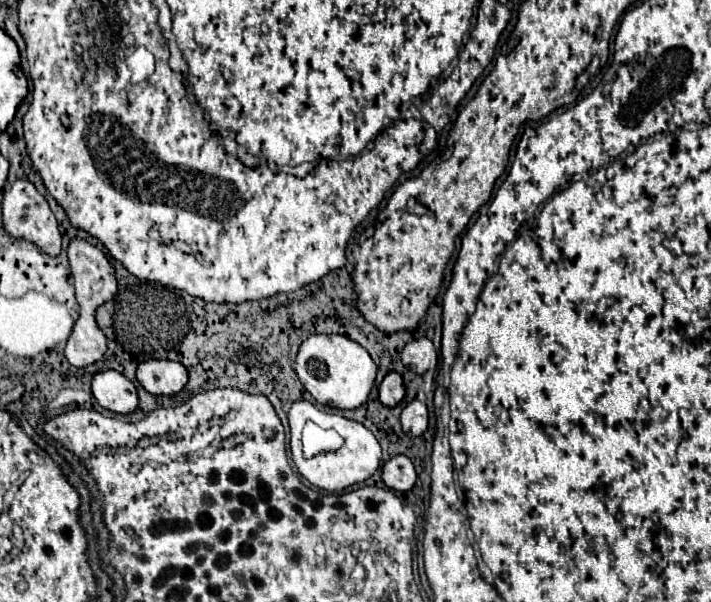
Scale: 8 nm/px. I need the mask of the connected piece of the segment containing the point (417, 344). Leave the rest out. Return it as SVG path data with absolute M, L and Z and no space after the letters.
M423 336L405 344L405 348L401 350L401 360L411 372L425 374L427 370L437 366L437 352L433 342Z

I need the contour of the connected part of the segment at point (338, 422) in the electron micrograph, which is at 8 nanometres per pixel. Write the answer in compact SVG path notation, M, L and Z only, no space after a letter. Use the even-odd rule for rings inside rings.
M299 400L291 406L289 410L289 428L291 428L291 452L293 452L293 462L297 466L297 470L317 488L325 490L325 492L341 492L345 490L347 486L353 486L353 484L359 484L359 482L365 482L367 478L371 478L377 468L381 466L381 446L375 438L375 434L365 428L361 422L355 422L355 420L349 420L349 418L343 418L339 414L331 414L331 412L323 412L319 410L317 406L313 406L311 402L307 400ZM307 420L313 420L315 424L319 424L321 428L333 428L339 432L339 436L343 436L345 444L341 450L337 452L331 452L331 454L321 454L321 456L315 456L311 460L305 460L303 454L301 454L301 430L303 430L303 424Z

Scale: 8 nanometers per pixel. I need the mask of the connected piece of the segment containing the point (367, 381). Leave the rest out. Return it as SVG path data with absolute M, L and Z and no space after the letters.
M315 334L315 336L309 336L299 346L295 372L301 384L305 386L305 390L311 392L311 396L319 404L329 406L329 408L339 408L339 410L353 410L353 408L359 408L367 400L371 386L375 382L377 366L371 360L369 352L361 344L349 340L347 336Z

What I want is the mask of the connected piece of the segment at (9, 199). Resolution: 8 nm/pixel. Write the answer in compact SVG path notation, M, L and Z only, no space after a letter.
M27 178L15 180L15 184L5 190L3 202L1 202L1 220L3 220L3 216L5 216L3 226L9 236L33 242L37 248L41 248L49 256L57 256L61 252L61 234L57 228L57 220L47 204L47 200L43 198L43 194L39 194L37 188Z

